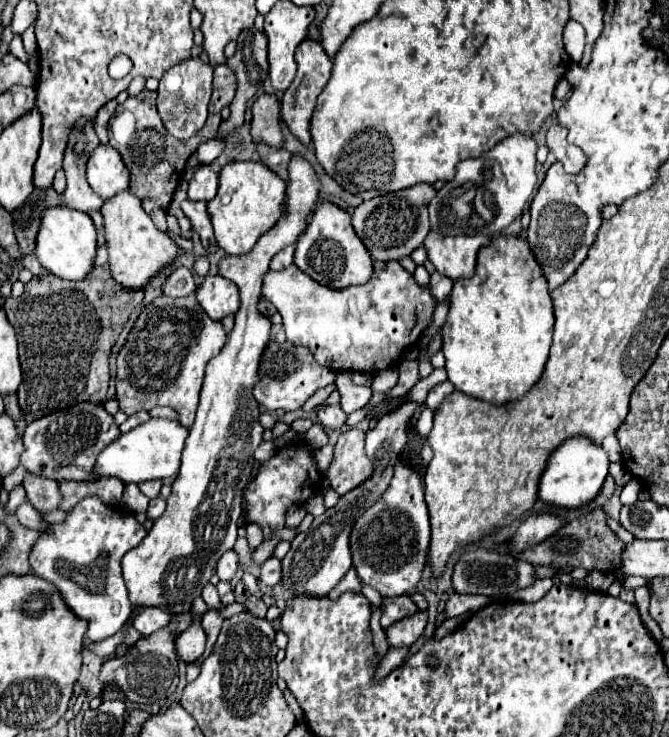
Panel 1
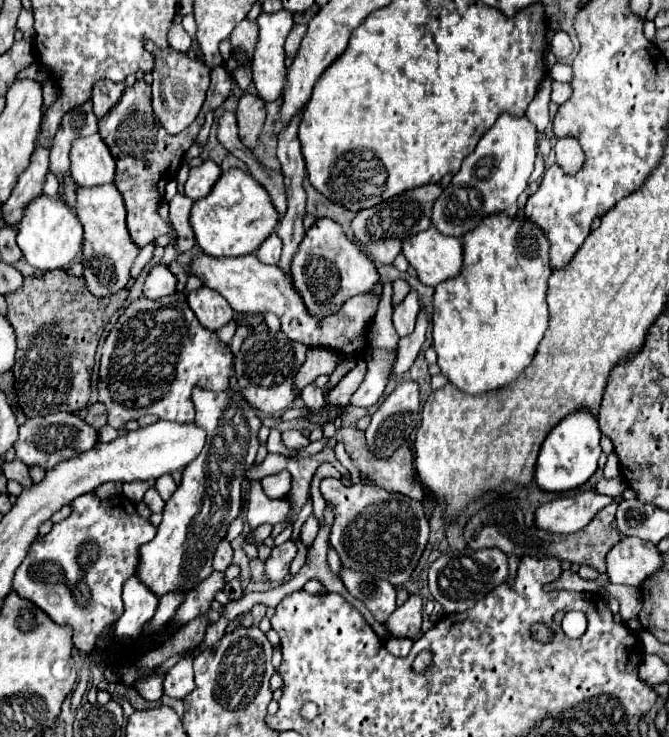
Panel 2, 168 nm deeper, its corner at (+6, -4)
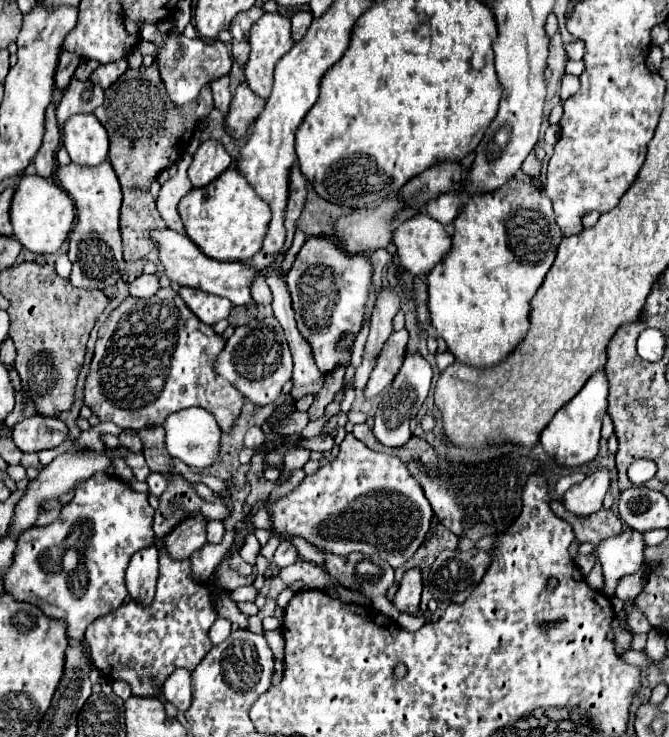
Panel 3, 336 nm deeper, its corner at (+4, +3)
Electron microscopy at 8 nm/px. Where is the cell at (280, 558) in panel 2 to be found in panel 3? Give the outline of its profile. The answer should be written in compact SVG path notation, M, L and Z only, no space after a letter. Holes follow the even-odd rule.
M280 542L276 554L274 554L274 562L278 568L286 568L290 564L294 564L298 560L298 552L290 542Z

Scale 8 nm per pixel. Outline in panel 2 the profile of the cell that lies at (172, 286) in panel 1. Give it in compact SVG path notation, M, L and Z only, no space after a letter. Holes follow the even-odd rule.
M162 265L152 267L142 287L144 297L160 299L160 297L172 295L174 291L176 291L176 277L168 271L168 267L162 267Z

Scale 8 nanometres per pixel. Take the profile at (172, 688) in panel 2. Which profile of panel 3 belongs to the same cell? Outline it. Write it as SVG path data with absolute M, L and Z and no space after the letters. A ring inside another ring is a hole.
M178 668L174 670L164 686L162 686L162 692L164 692L164 698L168 702L172 702L178 710L186 710L192 702L192 686L190 686L190 676L192 672L190 670L184 670L184 668Z

